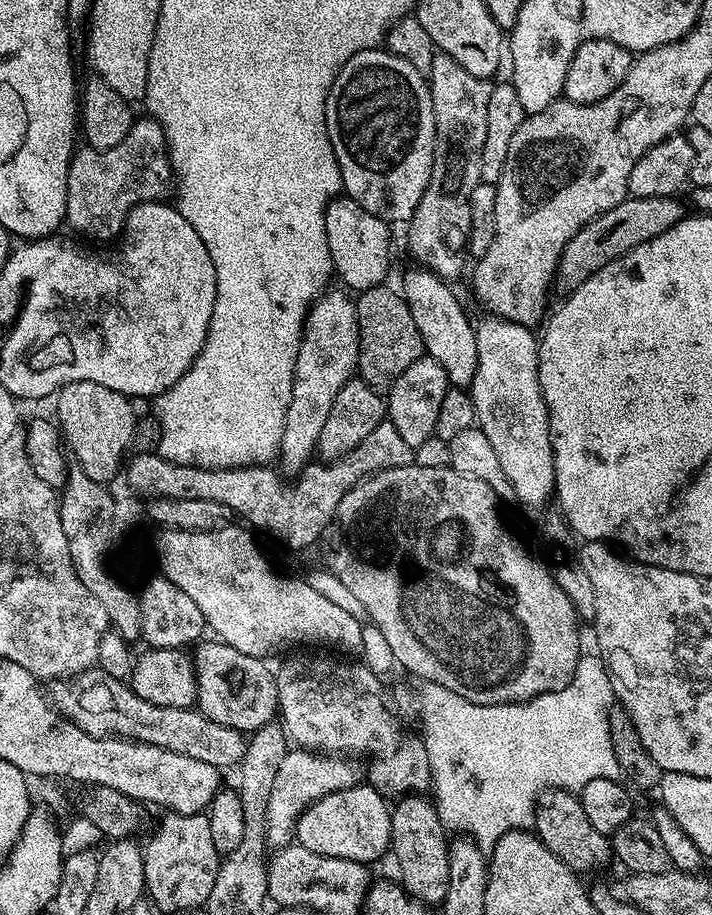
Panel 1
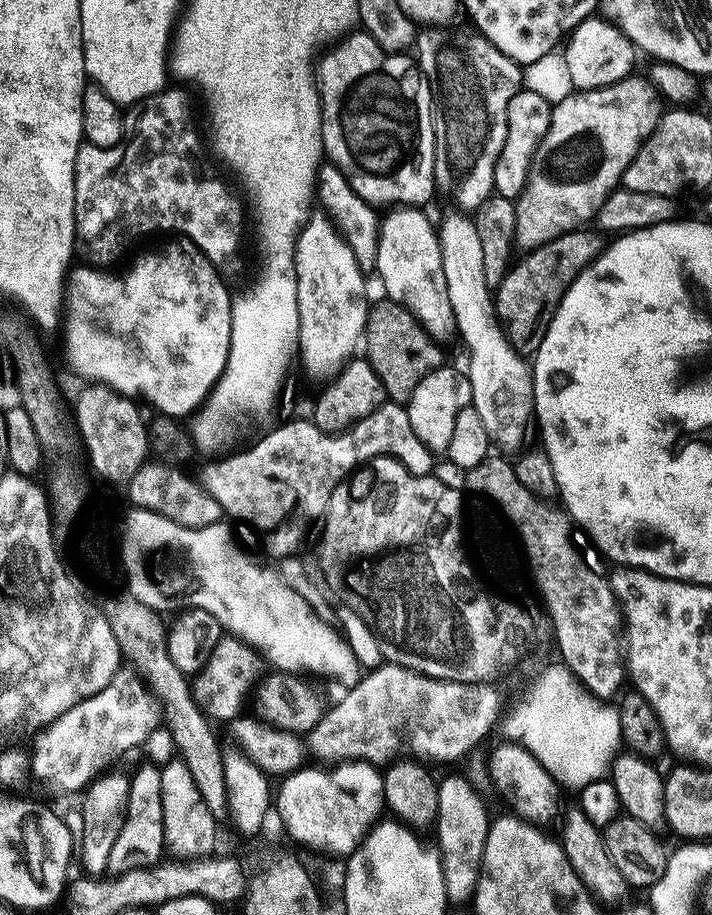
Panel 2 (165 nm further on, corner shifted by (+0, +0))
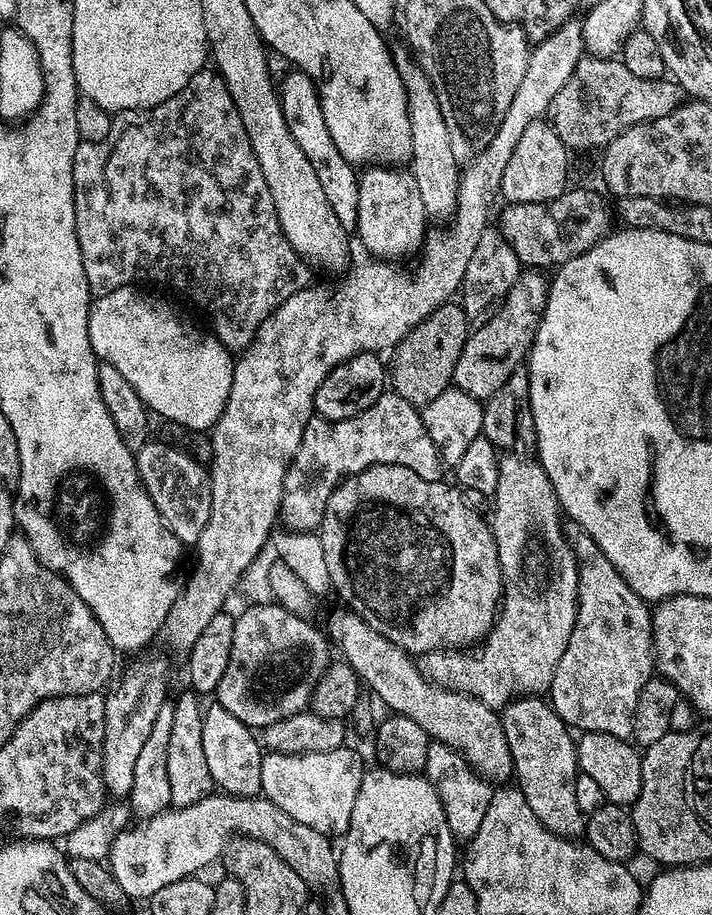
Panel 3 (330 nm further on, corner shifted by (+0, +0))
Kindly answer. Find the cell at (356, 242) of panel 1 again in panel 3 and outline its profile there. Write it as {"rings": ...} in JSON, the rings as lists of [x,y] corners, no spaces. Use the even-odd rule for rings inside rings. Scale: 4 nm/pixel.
{"rings":[[[292,71],[285,78],[284,85],[278,88],[280,107],[284,109],[284,116],[288,120],[288,129],[294,142],[298,142],[298,150],[310,158],[310,166],[314,166],[314,174],[318,174],[318,182],[322,182],[322,190],[326,190],[326,202],[330,202],[338,222],[342,222],[345,230],[355,229],[360,198],[357,169],[349,160],[342,158],[338,146],[334,146],[334,138],[330,138],[316,84],[304,72]]]}

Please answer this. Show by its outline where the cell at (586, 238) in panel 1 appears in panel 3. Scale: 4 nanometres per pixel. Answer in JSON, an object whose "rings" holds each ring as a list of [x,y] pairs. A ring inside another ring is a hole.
{"rings":[[[524,270],[512,280],[509,290],[499,301],[496,313],[481,328],[473,327],[464,344],[462,354],[452,372],[455,387],[470,394],[477,400],[491,397],[502,386],[514,370],[525,363],[536,340],[536,331],[544,307],[548,301],[549,277],[544,277],[540,270]]]}

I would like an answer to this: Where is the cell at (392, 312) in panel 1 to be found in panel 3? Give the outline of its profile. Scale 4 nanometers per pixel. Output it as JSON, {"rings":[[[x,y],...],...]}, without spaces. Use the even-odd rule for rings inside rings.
{"rings":[[[447,302],[438,306],[420,324],[415,325],[391,349],[390,388],[411,404],[422,406],[437,392],[449,387],[452,372],[470,335],[470,317],[459,303]]]}

